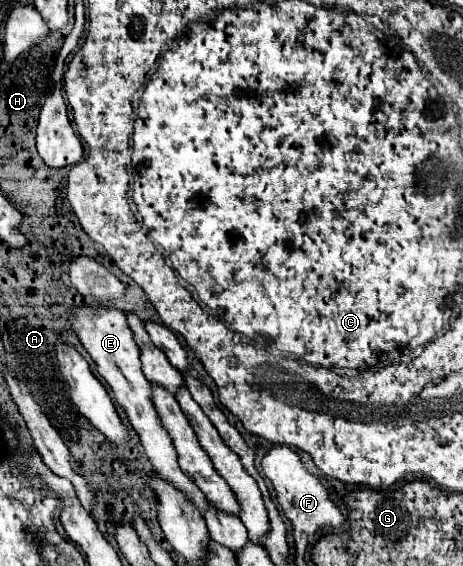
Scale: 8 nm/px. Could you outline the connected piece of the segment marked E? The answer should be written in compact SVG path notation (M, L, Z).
M101 306L77 308L77 310L73 310L73 314L75 314L75 318L71 320L73 330L77 332L85 350L95 360L97 372L111 386L115 400L127 412L127 418L129 418L131 426L135 428L135 432L139 434L141 444L143 444L145 454L149 456L151 464L155 466L159 476L163 476L163 480L167 480L171 486L181 490L187 496L187 500L197 508L197 512L201 512L201 516L205 516L207 508L211 508L209 500L189 480L189 476L179 468L179 464L175 460L175 446L171 446L171 436L167 436L167 432L159 420L159 414L155 412L155 404L151 404L151 382L143 376L143 368L141 368L141 360L139 360L141 350L135 342L135 334L131 332L131 328L127 324L125 314L115 308L101 308Z

